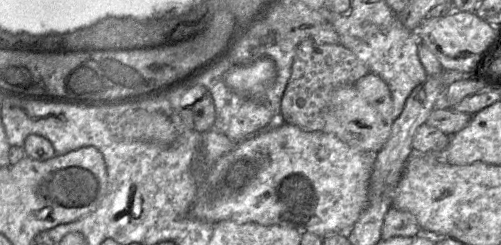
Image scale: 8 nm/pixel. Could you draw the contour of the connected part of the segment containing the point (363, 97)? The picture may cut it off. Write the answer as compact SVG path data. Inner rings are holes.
M374 73L356 82L337 88L324 112L323 131L338 137L351 147L376 154L391 134L393 124L393 101L388 85Z

